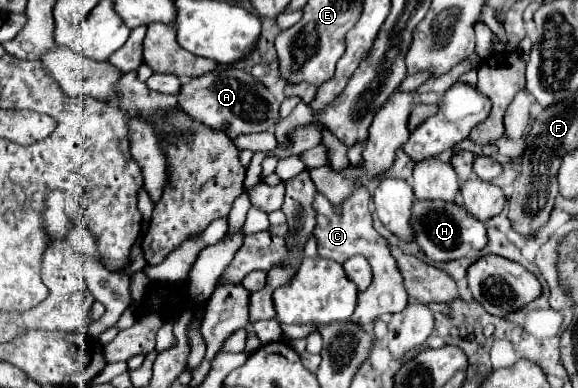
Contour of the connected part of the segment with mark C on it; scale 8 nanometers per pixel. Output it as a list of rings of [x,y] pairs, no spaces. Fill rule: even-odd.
[[[357,188],[355,194],[341,204],[341,210],[343,210],[341,216],[333,210],[333,204],[323,194],[317,194],[315,202],[313,202],[313,208],[317,210],[317,226],[313,232],[317,238],[317,254],[321,258],[331,258],[331,260],[341,262],[341,264],[347,258],[361,254],[369,260],[369,264],[373,268],[373,282],[365,292],[359,294],[357,308],[351,316],[351,322],[355,322],[359,326],[369,326],[377,316],[395,314],[407,306],[407,292],[403,286],[401,272],[397,268],[395,258],[391,256],[387,240],[383,236],[379,236],[379,232],[373,228],[369,202],[371,202],[371,196],[369,196],[367,188],[361,188],[361,190]]]

